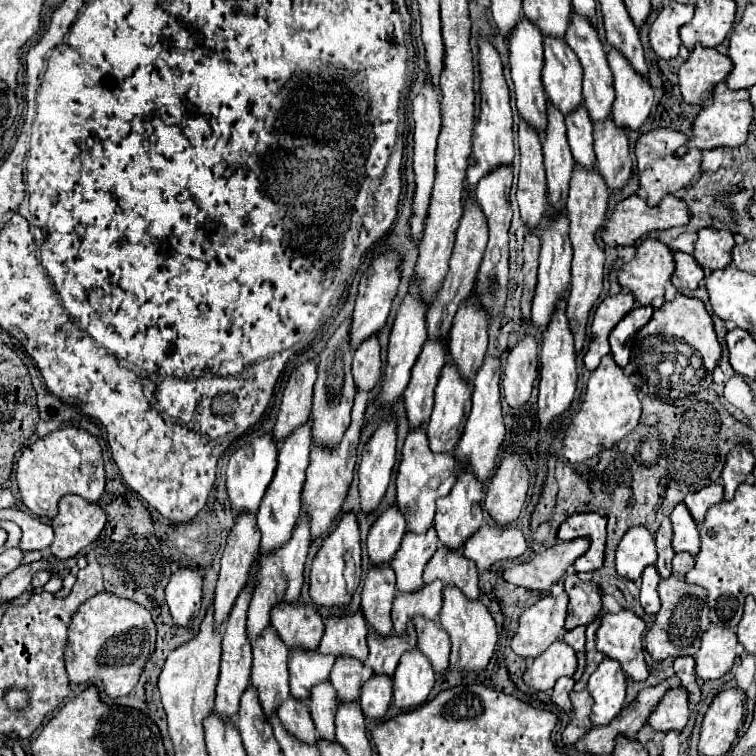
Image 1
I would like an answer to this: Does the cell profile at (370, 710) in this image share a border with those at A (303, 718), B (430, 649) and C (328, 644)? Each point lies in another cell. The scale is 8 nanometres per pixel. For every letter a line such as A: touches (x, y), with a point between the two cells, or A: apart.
A: apart
B: apart
C: apart

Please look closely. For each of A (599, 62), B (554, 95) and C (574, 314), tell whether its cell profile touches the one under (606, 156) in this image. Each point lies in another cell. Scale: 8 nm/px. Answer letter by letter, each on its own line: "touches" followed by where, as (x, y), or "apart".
A: touches (602, 121)
B: apart
C: touches (603, 179)

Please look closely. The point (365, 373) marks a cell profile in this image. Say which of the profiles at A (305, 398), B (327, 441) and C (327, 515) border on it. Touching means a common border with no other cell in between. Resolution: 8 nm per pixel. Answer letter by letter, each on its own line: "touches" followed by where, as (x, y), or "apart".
A: apart
B: touches (351, 371)
C: touches (362, 391)

